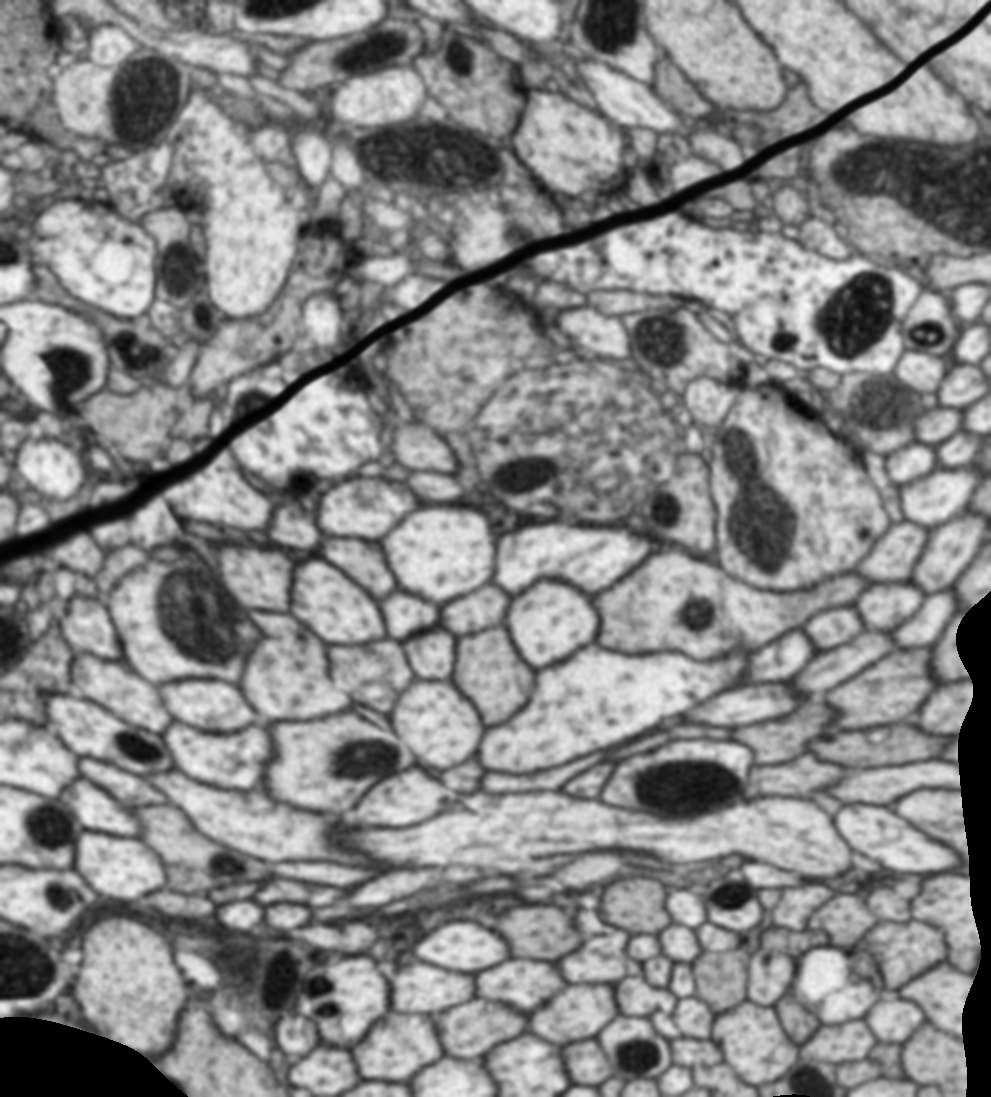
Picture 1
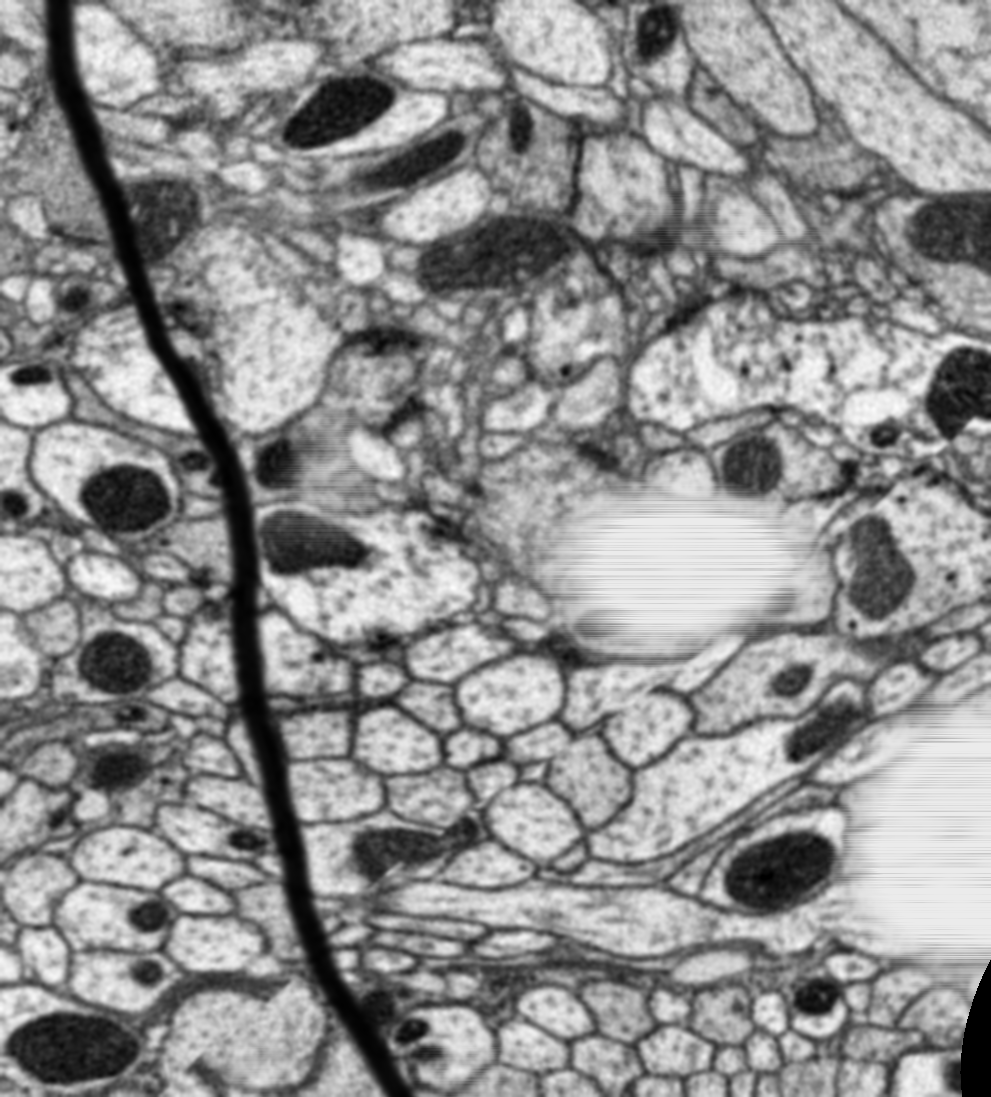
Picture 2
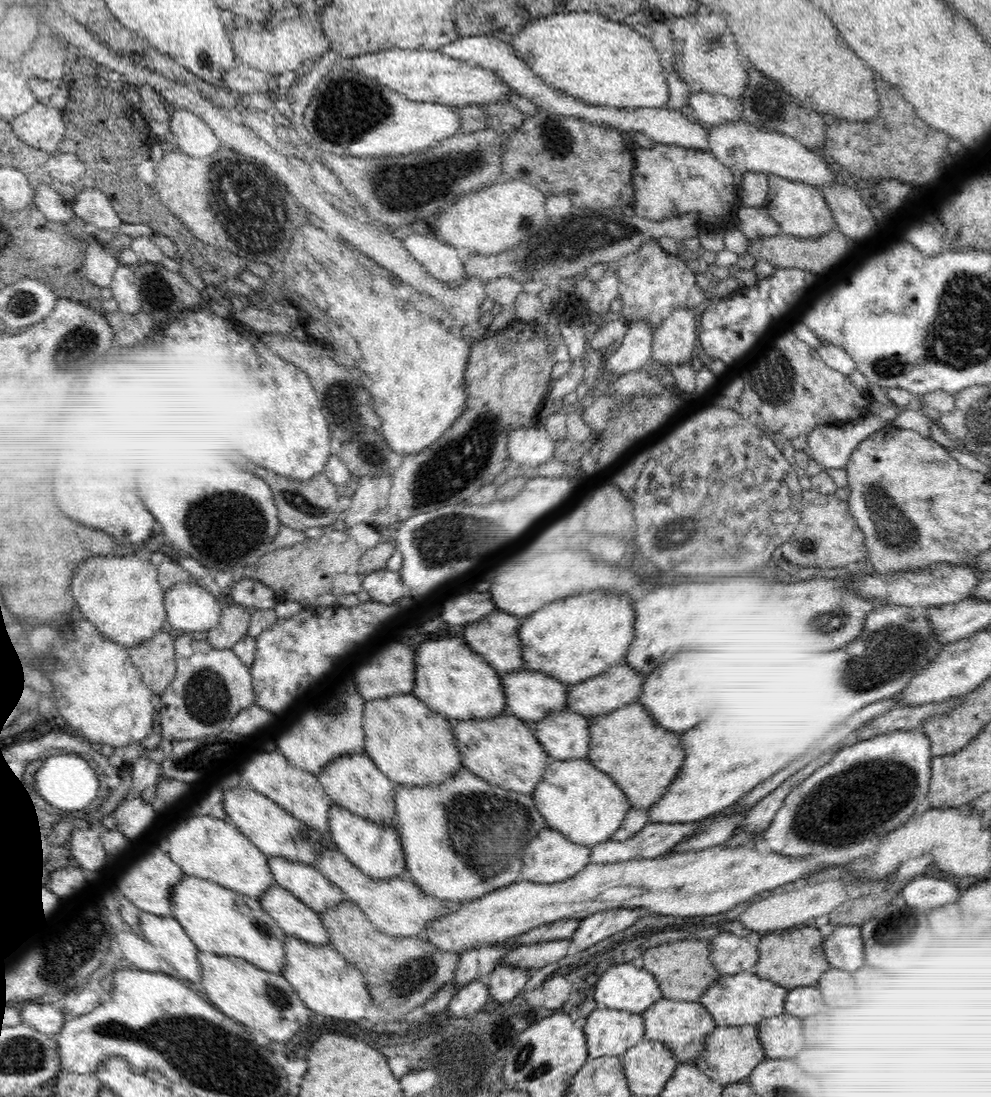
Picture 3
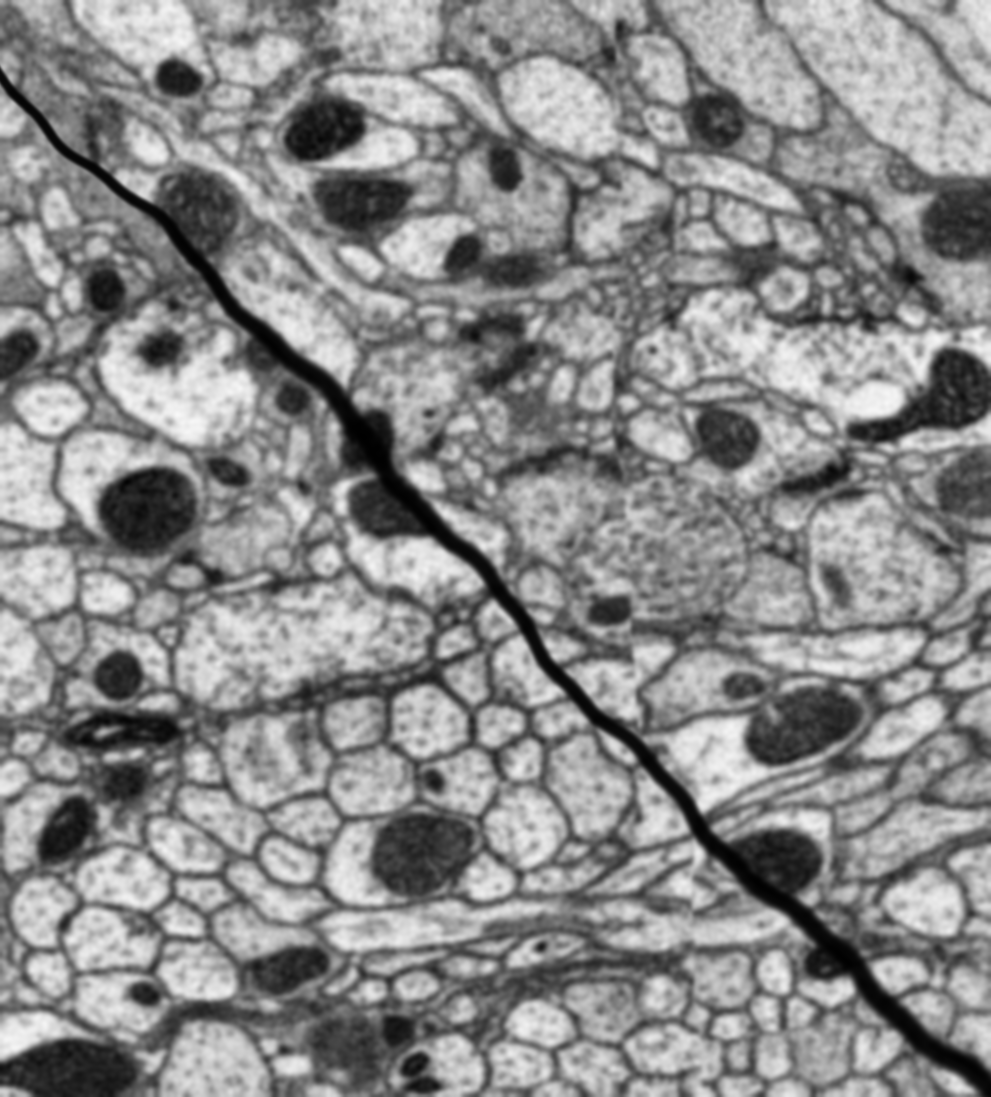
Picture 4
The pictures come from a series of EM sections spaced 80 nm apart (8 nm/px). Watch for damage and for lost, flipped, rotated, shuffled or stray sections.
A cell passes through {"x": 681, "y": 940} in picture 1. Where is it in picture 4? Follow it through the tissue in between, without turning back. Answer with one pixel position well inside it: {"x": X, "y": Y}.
{"x": 768, "y": 1012}

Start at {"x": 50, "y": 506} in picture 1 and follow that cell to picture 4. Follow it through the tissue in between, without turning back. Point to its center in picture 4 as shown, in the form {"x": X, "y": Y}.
{"x": 157, "y": 607}

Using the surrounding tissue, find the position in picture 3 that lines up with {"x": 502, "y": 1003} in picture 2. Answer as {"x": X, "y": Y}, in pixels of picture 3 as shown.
{"x": 589, "y": 997}

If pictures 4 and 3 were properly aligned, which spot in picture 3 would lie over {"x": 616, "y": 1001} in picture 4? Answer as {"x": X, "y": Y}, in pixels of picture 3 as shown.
{"x": 686, "y": 959}

